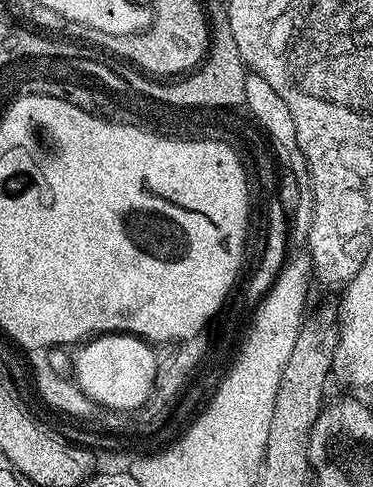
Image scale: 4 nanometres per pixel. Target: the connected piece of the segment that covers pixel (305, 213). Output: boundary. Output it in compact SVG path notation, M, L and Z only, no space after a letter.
M250 73L244 83L244 93L250 96L252 113L257 114L259 127L263 134L270 136L274 144L274 153L278 161L290 172L294 180L294 211L292 207L292 237L298 243L305 242L308 231L312 227L312 211L314 196L312 195L312 179L308 171L308 163L304 159L304 151L300 151L300 143L296 143L296 123L292 123L292 111L288 111L288 103L276 95L276 90L259 73Z

